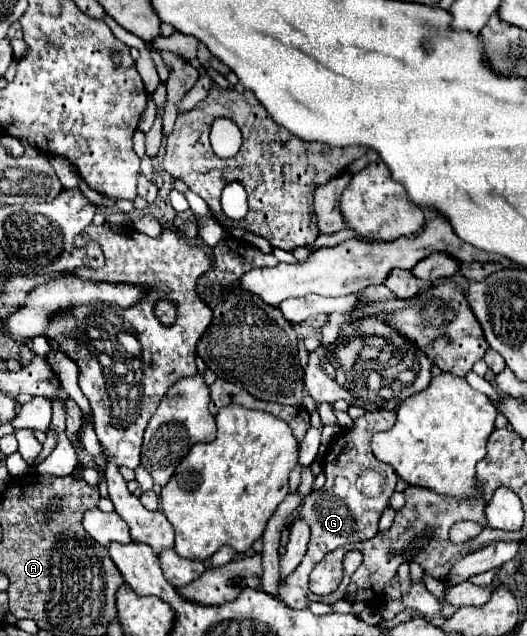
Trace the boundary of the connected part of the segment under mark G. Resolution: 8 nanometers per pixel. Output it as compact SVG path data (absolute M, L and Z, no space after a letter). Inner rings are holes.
M377 410L377 412L365 412L361 418L355 420L355 426L351 430L343 430L331 444L329 444L329 452L325 456L325 476L327 482L323 488L313 490L311 494L307 494L303 498L303 504L297 512L297 518L305 520L311 528L311 540L307 546L307 554L303 558L303 562L297 566L297 570L293 574L289 574L285 580L279 582L279 598L291 606L291 608L307 608L307 604L311 601L319 601L326 604L332 604L344 598L347 586L350 582L351 574L357 570L357 566L361 564L361 554L359 552L347 552L345 560L343 560L343 580L339 584L337 590L327 596L314 595L309 586L307 586L307 576L311 572L311 568L323 560L325 554L333 552L335 548L347 544L347 542L361 542L361 540L369 540L377 534L377 524L379 518L383 514L383 510L389 506L389 498L395 492L395 484L397 484L397 474L391 466L383 464L381 460L375 458L373 450L371 450L371 438L377 432L389 430L395 424L395 412L393 410ZM361 474L381 474L383 486L381 492L377 496L367 496L361 490Z

